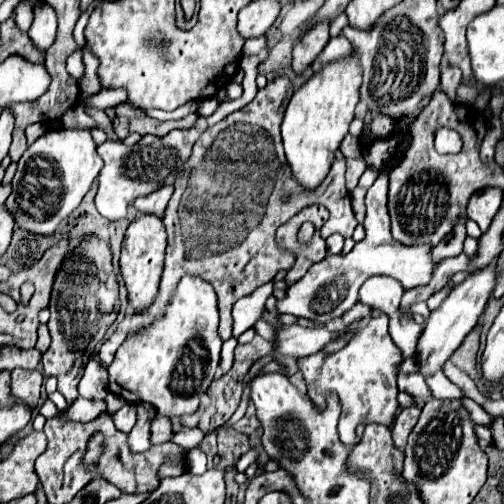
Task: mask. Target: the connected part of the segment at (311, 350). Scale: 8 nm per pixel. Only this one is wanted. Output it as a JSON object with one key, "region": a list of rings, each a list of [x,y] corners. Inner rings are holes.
{"region":[[[298,324],[284,326],[278,332],[276,340],[276,352],[286,356],[310,356],[320,352],[328,342],[340,338],[342,330],[328,330],[326,326],[314,326],[314,328],[302,328]]]}

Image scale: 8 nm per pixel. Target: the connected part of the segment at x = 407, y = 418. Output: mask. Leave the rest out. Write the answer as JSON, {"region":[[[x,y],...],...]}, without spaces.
{"region":[[[404,408],[396,422],[394,422],[394,428],[392,428],[392,438],[394,438],[394,446],[398,450],[404,450],[406,448],[406,440],[408,440],[408,434],[412,432],[414,424],[418,422],[418,416],[420,416],[420,408]]]}

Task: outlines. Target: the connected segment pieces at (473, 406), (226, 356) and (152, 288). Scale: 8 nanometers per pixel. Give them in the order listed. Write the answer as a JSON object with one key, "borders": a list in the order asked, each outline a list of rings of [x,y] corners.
{"borders":[[[[460,398],[460,402],[462,402],[462,406],[470,412],[472,422],[476,422],[476,424],[484,424],[484,426],[490,424],[492,416],[490,416],[490,414],[488,414],[480,404],[476,404],[476,402],[470,400],[470,398]]],[[[228,338],[228,340],[224,342],[224,346],[222,346],[222,370],[224,370],[224,372],[230,370],[230,366],[232,366],[236,344],[238,344],[236,338]]],[[[140,216],[136,218],[128,230],[122,244],[122,256],[120,256],[120,274],[124,278],[126,290],[128,290],[128,304],[140,312],[146,310],[160,286],[160,276],[164,270],[164,254],[166,254],[166,230],[158,216]]]]}

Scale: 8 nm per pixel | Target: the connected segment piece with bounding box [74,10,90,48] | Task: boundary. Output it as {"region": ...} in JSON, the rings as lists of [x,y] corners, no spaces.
{"region":[[[88,10],[88,12],[86,12],[86,14],[82,16],[82,18],[79,18],[75,25],[74,38],[75,38],[77,45],[80,48],[82,48],[83,45],[85,44],[84,31],[88,24],[89,17],[90,17],[90,10]]]}

